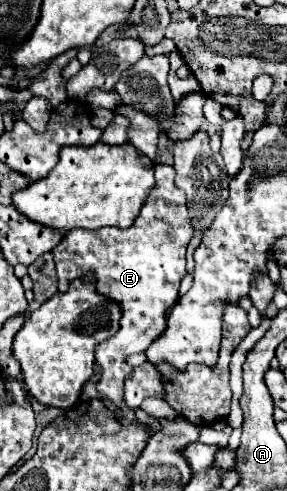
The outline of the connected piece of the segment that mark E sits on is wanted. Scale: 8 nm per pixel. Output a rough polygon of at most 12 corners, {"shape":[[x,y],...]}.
{"shape":[[172,165],[130,229],[68,231],[60,291],[94,273],[122,309],[96,345],[96,389],[118,407],[126,357],[166,331],[192,239]]}

